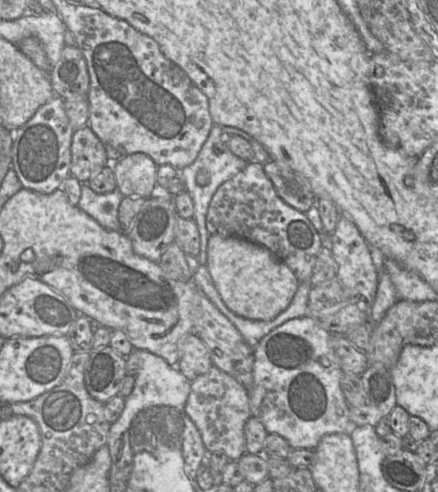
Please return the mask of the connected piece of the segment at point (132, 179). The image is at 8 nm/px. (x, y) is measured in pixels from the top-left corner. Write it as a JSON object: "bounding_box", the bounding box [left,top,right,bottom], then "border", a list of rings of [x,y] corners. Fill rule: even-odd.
{"bounding_box":[111,153,158,197],"border":[[[133,153],[111,162],[117,188],[123,196],[151,197],[157,186],[158,165],[145,153]]]}

